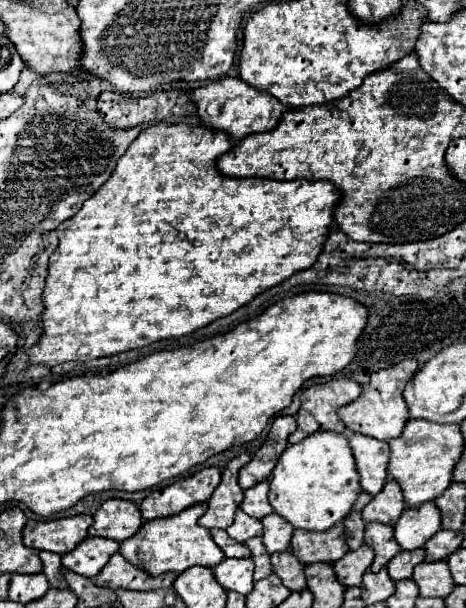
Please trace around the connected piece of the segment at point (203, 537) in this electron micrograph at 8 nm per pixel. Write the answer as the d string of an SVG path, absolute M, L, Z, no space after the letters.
M199 502L191 508L185 508L177 516L145 522L141 526L141 530L137 534L133 534L133 538L127 538L125 542L121 542L121 548L119 548L121 556L151 576L159 576L165 572L179 574L195 564L207 566L207 568L217 566L225 558L225 554L219 546L215 546L211 532L197 524L201 514L205 514L205 506L207 506L207 502L203 502L203 504Z

